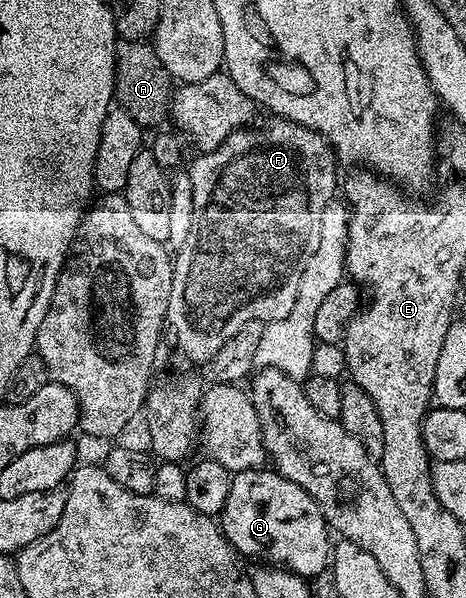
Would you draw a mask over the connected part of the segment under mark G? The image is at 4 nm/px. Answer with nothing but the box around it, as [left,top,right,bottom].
[219,467,331,579]

